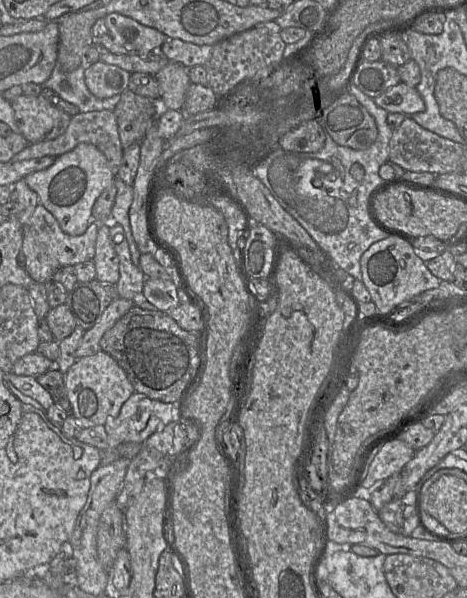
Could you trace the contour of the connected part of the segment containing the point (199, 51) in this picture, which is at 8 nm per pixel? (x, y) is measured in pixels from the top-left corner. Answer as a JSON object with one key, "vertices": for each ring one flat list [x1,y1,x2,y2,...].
{"vertices":[[168,38,160,48,163,56,169,61,188,68,204,65,210,59,212,50,213,45,196,45,175,38]]}

